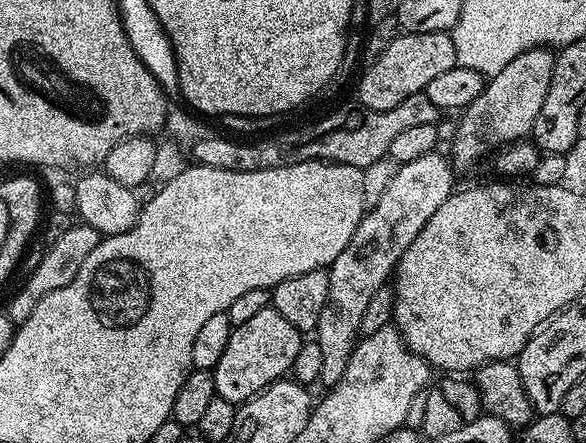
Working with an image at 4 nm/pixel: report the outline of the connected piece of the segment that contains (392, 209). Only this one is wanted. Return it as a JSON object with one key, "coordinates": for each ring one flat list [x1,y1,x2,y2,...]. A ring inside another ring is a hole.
{"coordinates":[[437,150,428,152,423,154,423,158,415,158,415,162,398,167,395,178,387,182,387,190,383,190,378,200,372,201,355,234,351,234,351,242,343,246,343,254,339,254,339,258,329,265,329,297,315,329,315,339,319,351,323,353,322,385,332,386,343,378,343,370,347,370,353,347,361,336,363,313,375,290,386,287,407,246,415,242,419,230,427,226,431,214,435,214,435,210,439,210,439,206,443,206,443,202,453,195,455,169,450,157,440,156,439,153]]}

